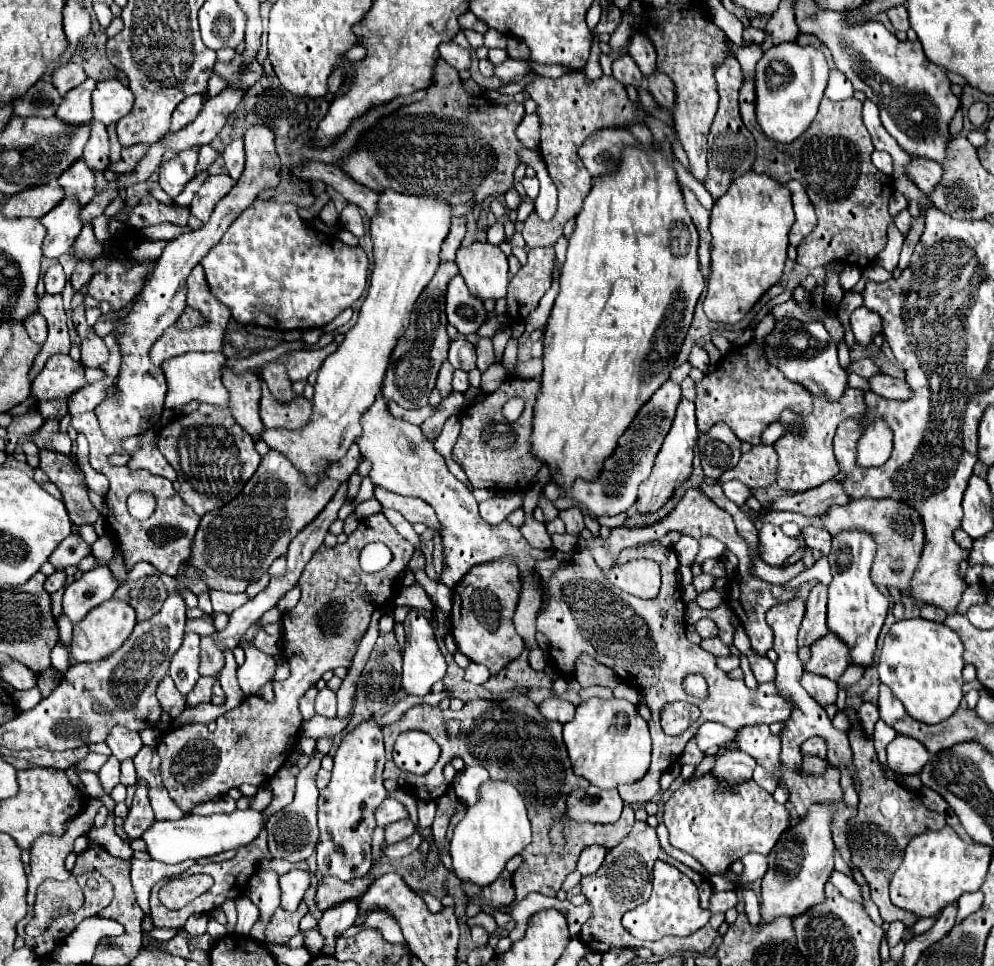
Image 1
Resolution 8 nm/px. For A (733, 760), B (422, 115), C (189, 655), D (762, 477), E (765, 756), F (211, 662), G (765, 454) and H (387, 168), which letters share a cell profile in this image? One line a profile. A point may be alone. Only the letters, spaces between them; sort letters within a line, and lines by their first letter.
A
B H
C
D G
E
F

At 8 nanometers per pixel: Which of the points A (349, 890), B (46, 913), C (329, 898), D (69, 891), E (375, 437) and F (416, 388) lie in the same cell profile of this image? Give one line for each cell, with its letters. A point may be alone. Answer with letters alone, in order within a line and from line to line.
A C
B D
E
F

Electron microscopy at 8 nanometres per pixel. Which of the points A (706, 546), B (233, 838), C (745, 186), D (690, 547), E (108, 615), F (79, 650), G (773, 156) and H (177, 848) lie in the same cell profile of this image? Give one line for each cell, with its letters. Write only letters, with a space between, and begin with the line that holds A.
A
B H
C
D
E F
G

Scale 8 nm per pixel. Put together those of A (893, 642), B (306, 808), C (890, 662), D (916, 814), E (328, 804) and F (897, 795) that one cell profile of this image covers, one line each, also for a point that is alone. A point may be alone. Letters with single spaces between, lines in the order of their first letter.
A C
B
D F
E

